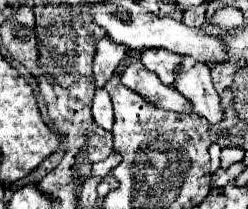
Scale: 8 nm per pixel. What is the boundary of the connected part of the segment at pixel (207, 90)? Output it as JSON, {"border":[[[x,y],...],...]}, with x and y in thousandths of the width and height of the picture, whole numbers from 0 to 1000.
{"border":[[[766,273],[734,292],[734,349],[702,407],[750,474],[774,483],[782,531],[823,560],[847,598],[871,598],[903,569],[903,522],[887,502],[887,455],[871,445],[847,368],[847,330]]]}

